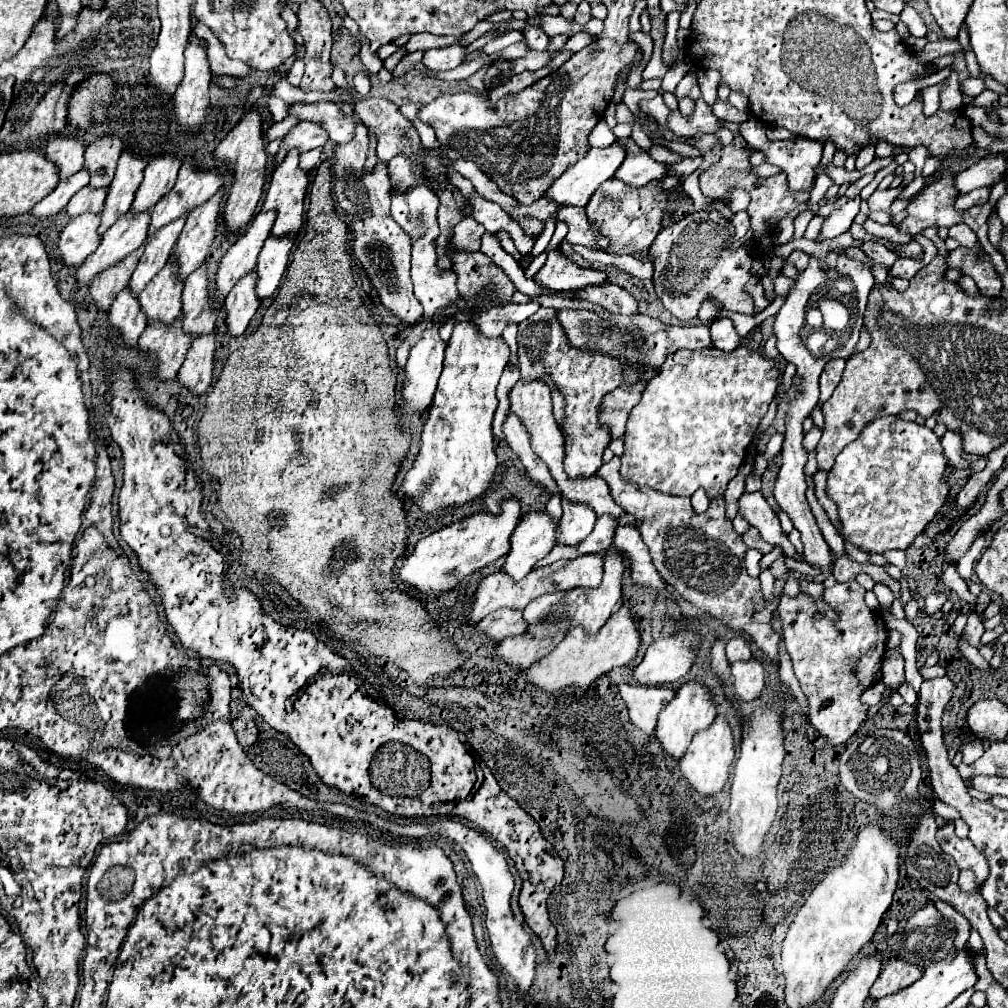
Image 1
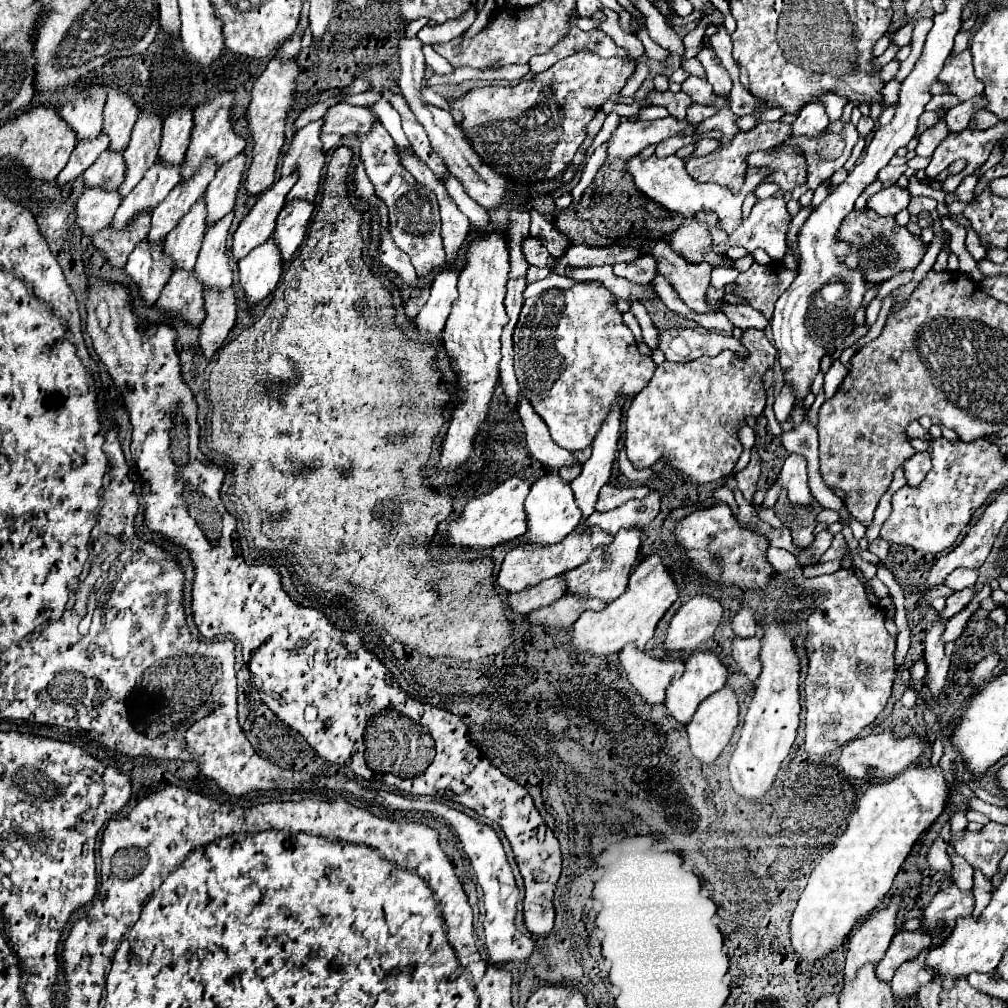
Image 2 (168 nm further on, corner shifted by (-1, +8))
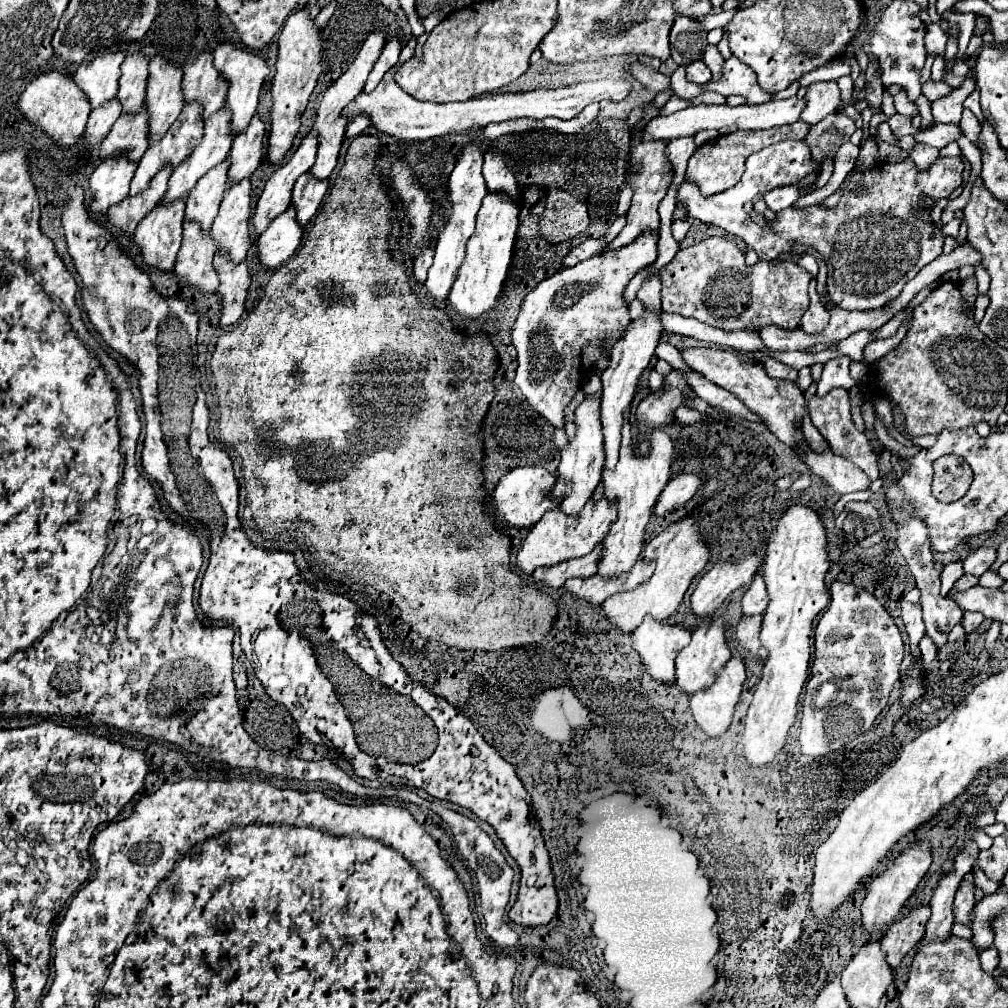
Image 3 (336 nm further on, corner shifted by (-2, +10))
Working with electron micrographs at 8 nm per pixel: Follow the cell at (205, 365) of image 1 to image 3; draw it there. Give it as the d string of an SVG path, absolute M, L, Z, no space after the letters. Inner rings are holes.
M217 251L213 257L215 271L219 275L219 297L221 297L221 309L219 309L219 325L229 327L239 321L239 317L245 311L245 297L247 297L247 287L249 287L249 271L247 263L231 263L227 257Z

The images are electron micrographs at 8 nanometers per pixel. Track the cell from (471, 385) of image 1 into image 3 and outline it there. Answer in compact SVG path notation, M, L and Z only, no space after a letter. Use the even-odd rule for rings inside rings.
M487 193L483 197L483 205L477 213L475 233L467 241L465 261L459 267L459 275L449 293L449 303L461 317L477 319L495 309L497 299L503 291L505 279L509 275L519 211L521 211L519 199L509 199L509 197L497 195L497 193Z

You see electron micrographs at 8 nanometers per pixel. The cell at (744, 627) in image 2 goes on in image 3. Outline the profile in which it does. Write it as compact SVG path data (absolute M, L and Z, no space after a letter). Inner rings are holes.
M757 573L753 577L753 583L749 585L743 601L741 601L741 611L743 617L753 617L753 615L763 615L767 609L769 597L767 597L767 589L765 589L765 581L761 577L761 573Z

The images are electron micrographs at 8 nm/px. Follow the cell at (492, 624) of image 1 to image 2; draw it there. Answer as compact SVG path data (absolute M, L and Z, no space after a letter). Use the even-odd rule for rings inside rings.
M562 575L540 581L538 585L526 587L524 591L518 593L510 593L508 601L514 613L530 613L538 607L544 607L546 603L552 603L554 599L558 599L558 595L564 595L566 591L566 583L562 579Z

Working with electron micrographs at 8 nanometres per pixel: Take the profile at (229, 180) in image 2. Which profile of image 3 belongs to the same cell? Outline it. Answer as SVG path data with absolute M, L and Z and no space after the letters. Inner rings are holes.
M255 115L247 129L233 139L233 147L227 155L229 187L235 185L235 181L243 181L243 177L251 177L251 173L259 167L263 155L263 135L265 123Z

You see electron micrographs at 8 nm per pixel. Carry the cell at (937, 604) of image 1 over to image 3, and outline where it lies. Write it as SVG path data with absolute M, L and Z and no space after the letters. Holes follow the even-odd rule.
M979 547L977 551L973 551L973 553L967 555L967 559L963 561L963 569L965 569L967 575L981 577L991 567L991 563L995 561L995 557L997 557L997 551L995 549Z

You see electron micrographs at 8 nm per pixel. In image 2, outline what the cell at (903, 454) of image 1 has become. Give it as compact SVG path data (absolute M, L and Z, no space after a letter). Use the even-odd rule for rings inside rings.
M916 453L912 459L908 459L904 463L904 471L906 471L906 479L908 479L908 485L916 485L920 483L926 473L930 471L932 463L930 463L930 455L928 453Z

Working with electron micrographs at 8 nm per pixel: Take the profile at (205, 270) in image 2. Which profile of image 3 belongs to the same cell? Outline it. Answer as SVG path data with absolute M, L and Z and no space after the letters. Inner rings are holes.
M243 179L239 185L233 185L219 207L219 213L211 227L211 239L217 249L225 253L231 261L239 263L245 259L247 249L251 247L249 239L249 179Z

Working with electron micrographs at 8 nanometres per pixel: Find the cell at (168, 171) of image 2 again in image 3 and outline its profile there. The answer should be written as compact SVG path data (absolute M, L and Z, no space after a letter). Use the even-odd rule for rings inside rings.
M189 103L185 109L183 109L183 113L179 115L179 119L171 125L171 129L165 133L165 137L159 141L159 143L155 143L155 145L151 145L147 151L145 151L145 155L143 155L143 159L139 161L139 167L137 167L137 171L135 171L135 177L133 177L133 181L131 181L131 191L129 191L129 195L133 197L133 195L139 195L139 193L143 193L143 189L147 189L147 185L151 183L151 179L155 177L155 173L159 173L159 169L163 169L165 165L171 165L171 169L175 169L175 167L179 167L185 159L187 159L187 155L199 145L199 141L203 139L203 119L201 119L201 111L203 111L203 107L197 103Z

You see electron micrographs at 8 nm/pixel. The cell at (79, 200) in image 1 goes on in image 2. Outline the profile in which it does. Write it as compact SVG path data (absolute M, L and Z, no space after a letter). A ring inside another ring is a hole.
M106 149L82 175L86 187L108 187L116 189L126 175L126 161L122 153Z

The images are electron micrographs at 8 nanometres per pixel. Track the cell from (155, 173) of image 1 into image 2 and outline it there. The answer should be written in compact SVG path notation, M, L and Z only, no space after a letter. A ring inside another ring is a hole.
M186 105L186 107L174 109L164 121L162 145L160 145L158 157L168 163L180 163L190 145L192 127L194 127L192 107Z

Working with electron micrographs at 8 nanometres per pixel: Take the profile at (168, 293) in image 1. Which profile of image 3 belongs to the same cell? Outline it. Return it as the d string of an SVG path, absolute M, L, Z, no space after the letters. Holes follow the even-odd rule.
M227 161L213 167L207 177L201 177L197 187L191 191L185 207L185 219L197 221L207 233L211 229L211 223L219 211L219 203L227 189Z

